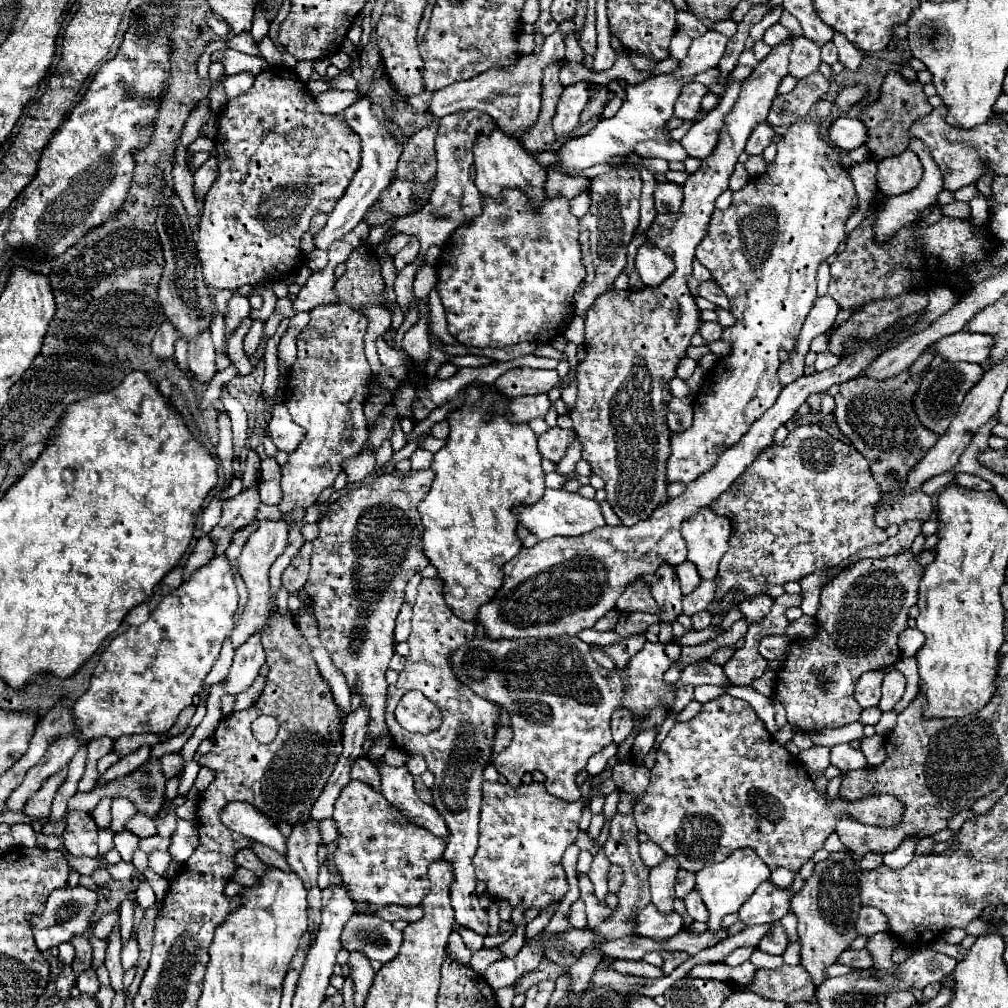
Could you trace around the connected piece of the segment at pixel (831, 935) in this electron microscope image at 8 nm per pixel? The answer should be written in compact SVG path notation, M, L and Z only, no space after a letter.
M831 852L827 860L815 864L813 874L805 880L801 892L791 898L791 912L799 920L799 940L801 940L801 964L811 974L813 984L825 980L825 968L837 960L837 956L847 950L855 934L855 918L861 908L859 902L859 882L855 874L853 852Z

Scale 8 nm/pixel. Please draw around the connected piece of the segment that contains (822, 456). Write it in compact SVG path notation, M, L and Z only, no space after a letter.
M817 424L797 426L793 432L789 432L783 444L771 444L749 466L749 470L743 472L739 484L741 484L739 492L735 490L723 492L715 502L711 502L711 508L717 514L733 516L733 520L737 520L739 524L737 532L731 534L729 538L729 550L723 554L719 562L721 584L715 602L709 606L713 614L719 610L717 602L731 588L739 588L743 592L735 598L737 604L745 598L765 592L765 580L771 584L785 584L789 580L797 582L799 578L815 570L835 566L851 558L861 548L881 544L885 540L883 532L871 532L873 530L871 506L881 498L881 488L871 474L869 462L853 446L833 438L827 430L823 430Z

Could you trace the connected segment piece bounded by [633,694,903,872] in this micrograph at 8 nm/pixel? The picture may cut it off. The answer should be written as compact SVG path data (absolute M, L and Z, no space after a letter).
M721 694L719 698L703 704L695 718L677 722L671 728L657 750L657 762L651 768L649 788L635 804L633 818L639 832L645 832L649 840L675 856L681 868L691 872L699 872L713 862L721 862L737 848L757 850L761 860L771 870L777 866L797 870L811 860L815 850L823 848L825 838L835 830L837 814L843 812L867 824L893 826L903 814L903 804L897 798L883 794L867 796L857 802L843 802L837 798L831 806L827 806L825 794L815 790L805 764L775 742L751 704L729 694Z

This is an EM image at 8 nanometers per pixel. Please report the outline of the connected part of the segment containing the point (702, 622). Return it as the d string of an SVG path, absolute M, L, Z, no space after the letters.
M709 610L697 612L697 614L691 616L691 620L693 620L693 628L695 630L703 630L703 628L707 628L711 624L711 612Z

